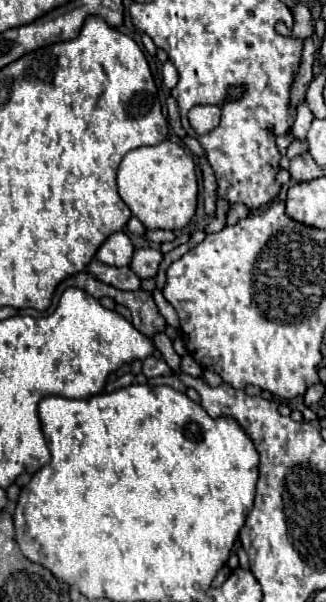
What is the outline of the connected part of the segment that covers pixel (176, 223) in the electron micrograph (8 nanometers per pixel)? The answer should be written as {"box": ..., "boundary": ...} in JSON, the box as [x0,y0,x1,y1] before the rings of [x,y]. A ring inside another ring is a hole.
{"box":[118,141,198,229],"boundary":[[[172,141],[132,149],[120,163],[118,189],[122,201],[146,229],[182,229],[196,211],[198,183],[192,155]]]}

